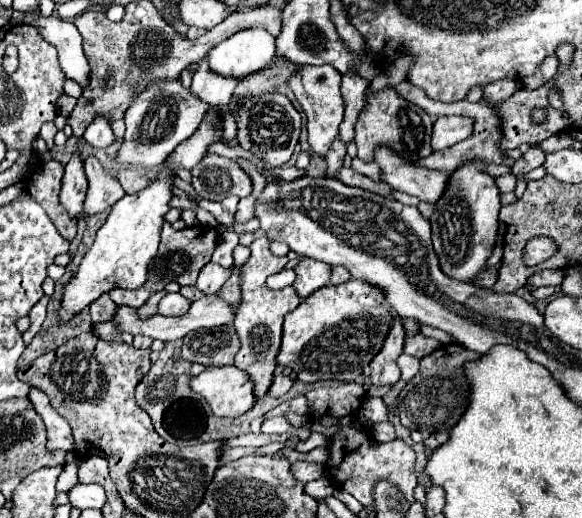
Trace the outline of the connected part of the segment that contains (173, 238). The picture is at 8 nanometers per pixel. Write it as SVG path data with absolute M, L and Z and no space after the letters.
M169 223L167 227L163 227L161 231L161 245L159 245L159 253L157 257L153 259L153 265L151 265L151 273L149 273L149 281L141 287L141 289L135 289L135 291L125 291L125 289L111 289L109 295L111 299L119 305L119 303L125 303L125 305L133 305L133 307L141 307L145 305L145 301L161 291L165 287L165 277L169 273L169 279L175 279L179 281L181 285L195 285L195 279L201 271L203 265L207 265L211 261L211 255L215 251L215 245L219 241L219 233L217 229L213 227L207 227L207 225L197 225L197 227L187 227L183 231L175 231Z

